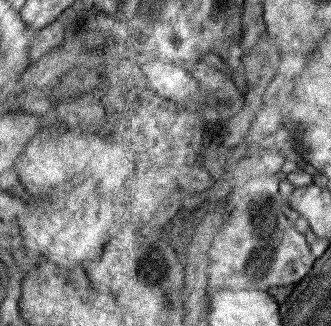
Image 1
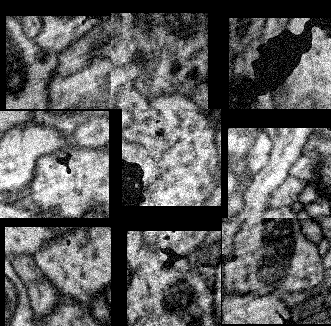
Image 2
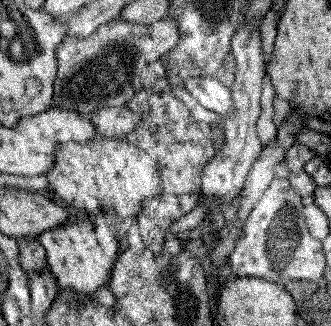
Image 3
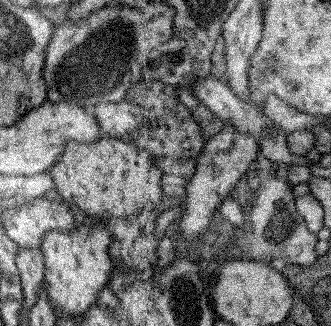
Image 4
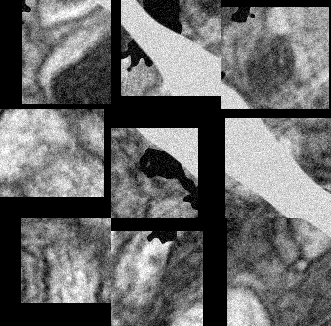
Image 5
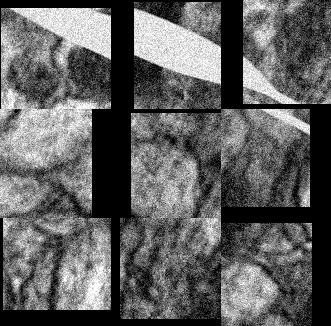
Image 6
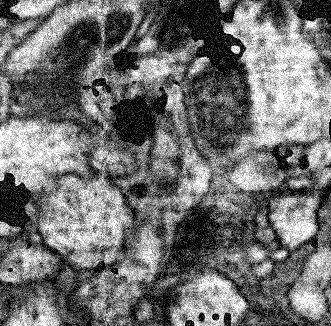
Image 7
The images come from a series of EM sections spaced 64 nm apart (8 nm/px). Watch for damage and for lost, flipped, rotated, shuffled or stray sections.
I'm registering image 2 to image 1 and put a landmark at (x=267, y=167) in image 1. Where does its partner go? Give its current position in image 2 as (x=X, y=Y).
(x=285, y=197)

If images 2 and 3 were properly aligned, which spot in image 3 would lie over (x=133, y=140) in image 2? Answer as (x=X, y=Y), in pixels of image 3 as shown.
(x=130, y=138)

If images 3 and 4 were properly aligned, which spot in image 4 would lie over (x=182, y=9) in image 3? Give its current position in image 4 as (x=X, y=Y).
(x=172, y=0)

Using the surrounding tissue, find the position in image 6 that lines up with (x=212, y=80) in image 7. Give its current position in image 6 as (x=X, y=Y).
(x=305, y=19)

